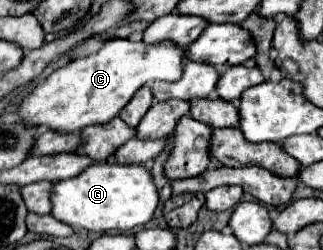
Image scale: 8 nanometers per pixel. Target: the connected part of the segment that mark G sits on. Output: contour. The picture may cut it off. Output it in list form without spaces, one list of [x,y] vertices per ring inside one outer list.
[[[94,163],[72,179],[58,181],[50,193],[52,215],[72,229],[86,231],[128,231],[152,219],[158,205],[158,191],[152,175],[142,165]]]

